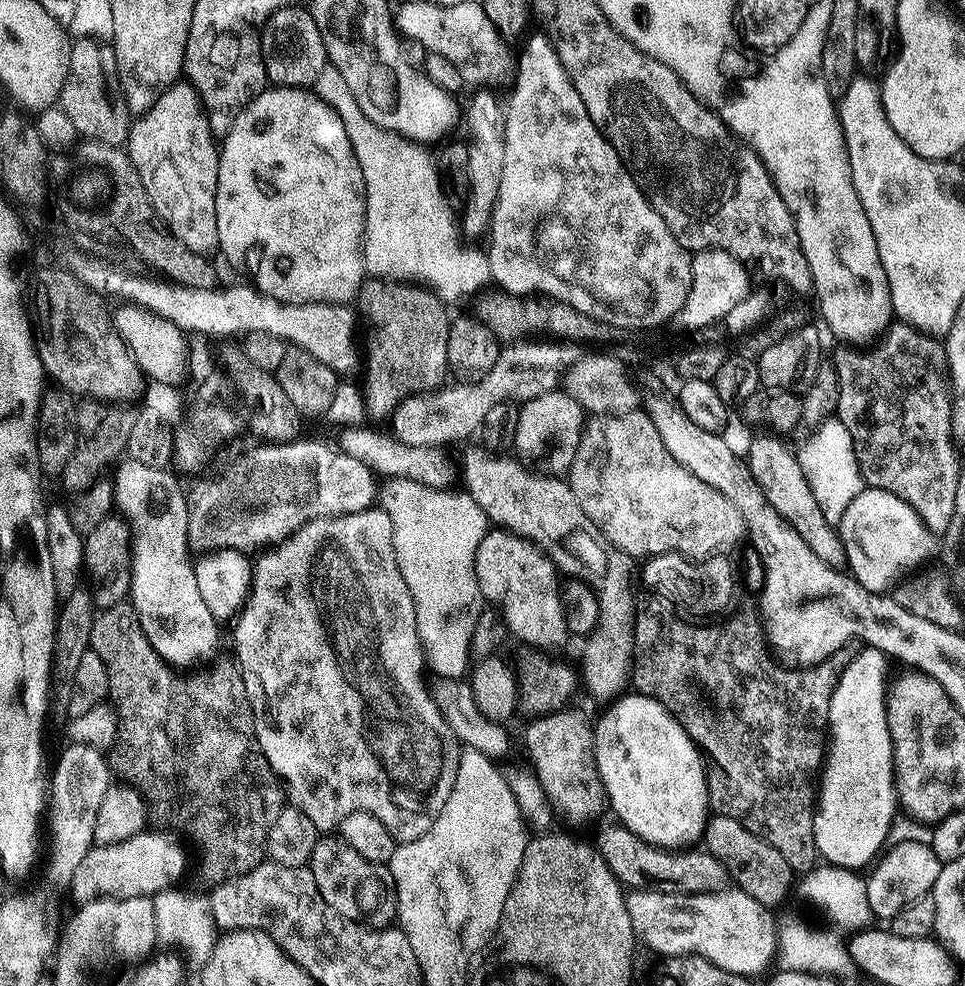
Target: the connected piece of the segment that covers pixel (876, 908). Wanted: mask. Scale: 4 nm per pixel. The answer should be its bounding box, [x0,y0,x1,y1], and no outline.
[867,841,943,920]

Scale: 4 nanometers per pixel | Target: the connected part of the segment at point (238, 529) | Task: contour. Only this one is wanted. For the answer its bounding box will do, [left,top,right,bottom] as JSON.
[188,438,378,554]

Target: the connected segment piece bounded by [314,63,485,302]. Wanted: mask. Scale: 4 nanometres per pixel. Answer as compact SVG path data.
M325 64L324 68L322 70L318 70L318 78L316 79L315 85L314 85L314 91L317 96L320 96L322 98L322 102L326 102L334 111L336 111L336 114L338 118L342 120L342 126L346 126L346 138L350 138L350 146L354 150L354 154L358 158L358 166L362 166L362 178L364 179L364 201L366 202L366 214L364 215L364 271L367 273L369 277L375 278L377 280L395 280L397 282L415 282L417 285L420 286L427 286L431 291L439 294L445 301L451 302L451 300L456 299L460 295L468 296L471 294L471 292L477 293L482 287L480 287L484 282L484 276L485 273L482 271L480 273L480 268L476 264L472 264L472 256L468 252L464 252L464 244L465 241L462 239L462 228L461 225L458 223L458 216L456 213L456 216L454 213L452 213L452 208L450 205L448 205L449 197L446 195L446 188L445 185L442 183L442 177L440 174L440 169L438 167L437 161L434 159L433 153L432 156L427 147L423 144L418 144L414 140L408 140L405 136L399 136L396 132L391 132L390 130L386 130L382 126L378 126L374 122L370 122L370 118L366 118L366 114L362 114L362 106L358 106L358 102L354 102L354 94L350 94L350 86L346 86L346 82L342 78L342 74L338 74L338 70L333 66L333 64Z

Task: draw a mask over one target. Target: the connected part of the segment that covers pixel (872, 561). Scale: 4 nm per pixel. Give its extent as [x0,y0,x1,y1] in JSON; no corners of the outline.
[838,488,938,593]

